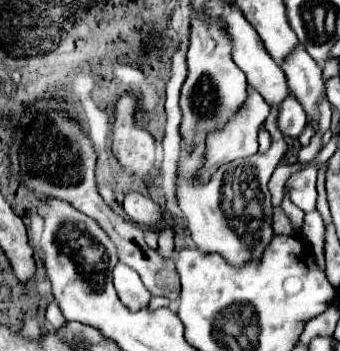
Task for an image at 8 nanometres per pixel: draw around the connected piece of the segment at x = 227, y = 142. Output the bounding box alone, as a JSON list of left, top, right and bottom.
[197,89,271,181]

